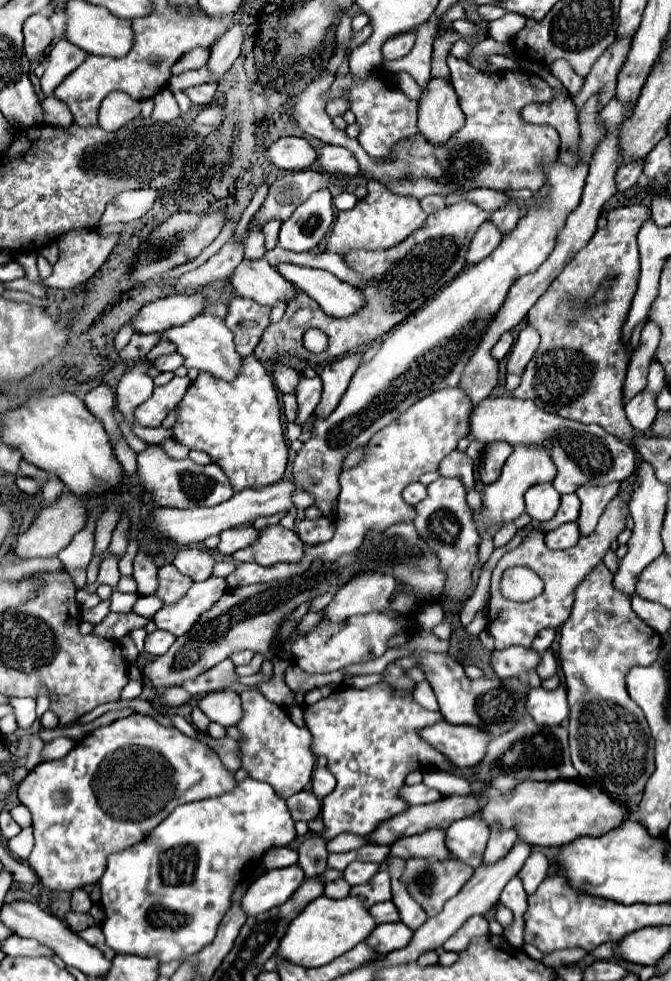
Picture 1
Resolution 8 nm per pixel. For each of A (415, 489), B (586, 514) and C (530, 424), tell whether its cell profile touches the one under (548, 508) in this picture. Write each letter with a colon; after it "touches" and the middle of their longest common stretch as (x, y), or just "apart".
A: apart
B: apart
C: touches (555, 489)

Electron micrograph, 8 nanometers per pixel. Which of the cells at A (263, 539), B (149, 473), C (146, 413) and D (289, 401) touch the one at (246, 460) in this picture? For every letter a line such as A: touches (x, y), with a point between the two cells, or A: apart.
A: apart
B: touches (225, 475)
C: touches (184, 395)
D: touches (281, 408)

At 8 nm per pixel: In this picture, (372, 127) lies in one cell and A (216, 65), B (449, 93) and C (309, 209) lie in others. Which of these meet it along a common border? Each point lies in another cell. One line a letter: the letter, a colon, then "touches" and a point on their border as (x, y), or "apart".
A: apart
B: touches (417, 116)
C: apart

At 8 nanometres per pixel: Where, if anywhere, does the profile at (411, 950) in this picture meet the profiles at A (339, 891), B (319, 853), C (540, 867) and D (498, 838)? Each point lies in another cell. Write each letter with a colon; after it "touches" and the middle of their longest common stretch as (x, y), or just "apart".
A: apart
B: apart
C: touches (524, 863)
D: touches (503, 856)

